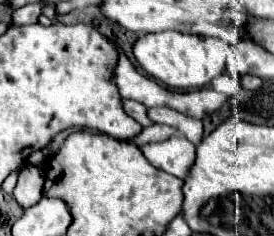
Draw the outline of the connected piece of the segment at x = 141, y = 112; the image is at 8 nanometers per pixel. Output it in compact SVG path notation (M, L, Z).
M125 100L125 102L123 102L123 108L127 108L127 114L129 114L131 118L135 118L143 128L153 126L153 120L147 116L147 106L145 106L145 104L133 102L133 100Z

